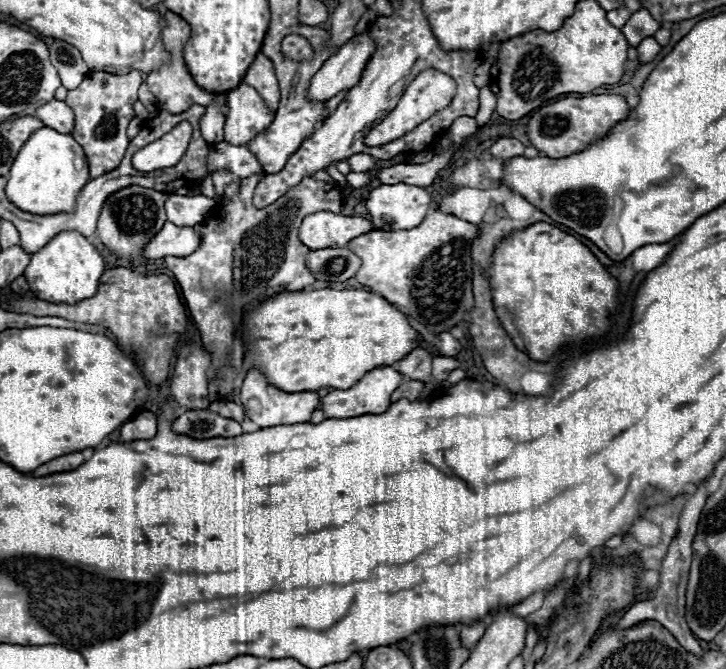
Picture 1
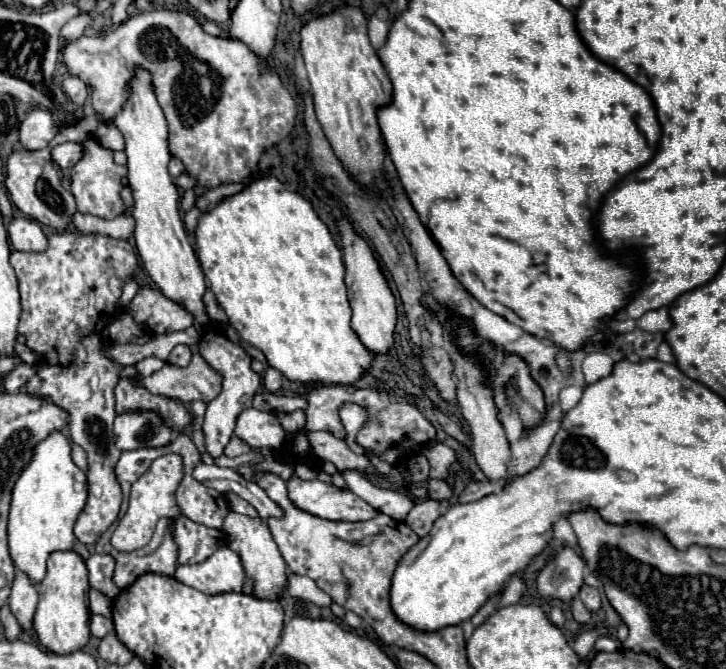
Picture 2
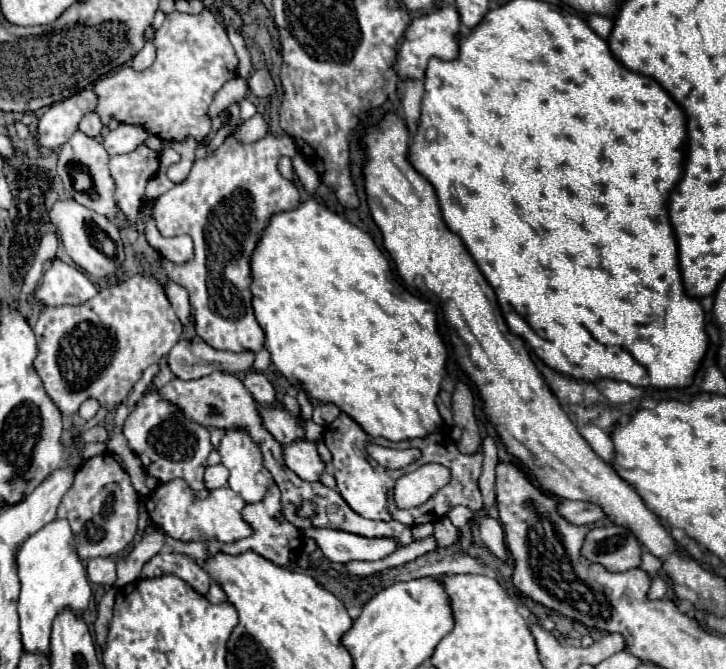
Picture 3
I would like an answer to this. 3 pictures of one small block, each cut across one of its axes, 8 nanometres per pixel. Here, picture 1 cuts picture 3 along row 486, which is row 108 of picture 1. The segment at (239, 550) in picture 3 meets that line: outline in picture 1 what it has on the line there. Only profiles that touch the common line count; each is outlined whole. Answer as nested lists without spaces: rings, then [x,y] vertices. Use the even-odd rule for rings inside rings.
[[[262,52],[254,58],[250,64],[246,76],[242,78],[242,84],[248,84],[258,90],[258,94],[266,100],[266,104],[276,112],[278,102],[280,102],[280,92],[278,92],[278,82],[274,74],[274,64],[270,58],[266,58]]]

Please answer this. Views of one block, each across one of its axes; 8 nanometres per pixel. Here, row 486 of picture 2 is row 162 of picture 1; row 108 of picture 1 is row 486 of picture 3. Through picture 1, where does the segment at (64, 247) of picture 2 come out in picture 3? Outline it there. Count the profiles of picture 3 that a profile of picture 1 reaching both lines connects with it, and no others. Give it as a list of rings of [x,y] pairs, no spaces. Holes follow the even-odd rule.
[[[100,454],[86,460],[76,472],[72,488],[62,496],[58,506],[58,518],[66,518],[76,538],[76,550],[82,560],[96,556],[114,556],[122,552],[136,536],[138,524],[138,494],[130,482],[126,470],[114,460],[114,456]]]

